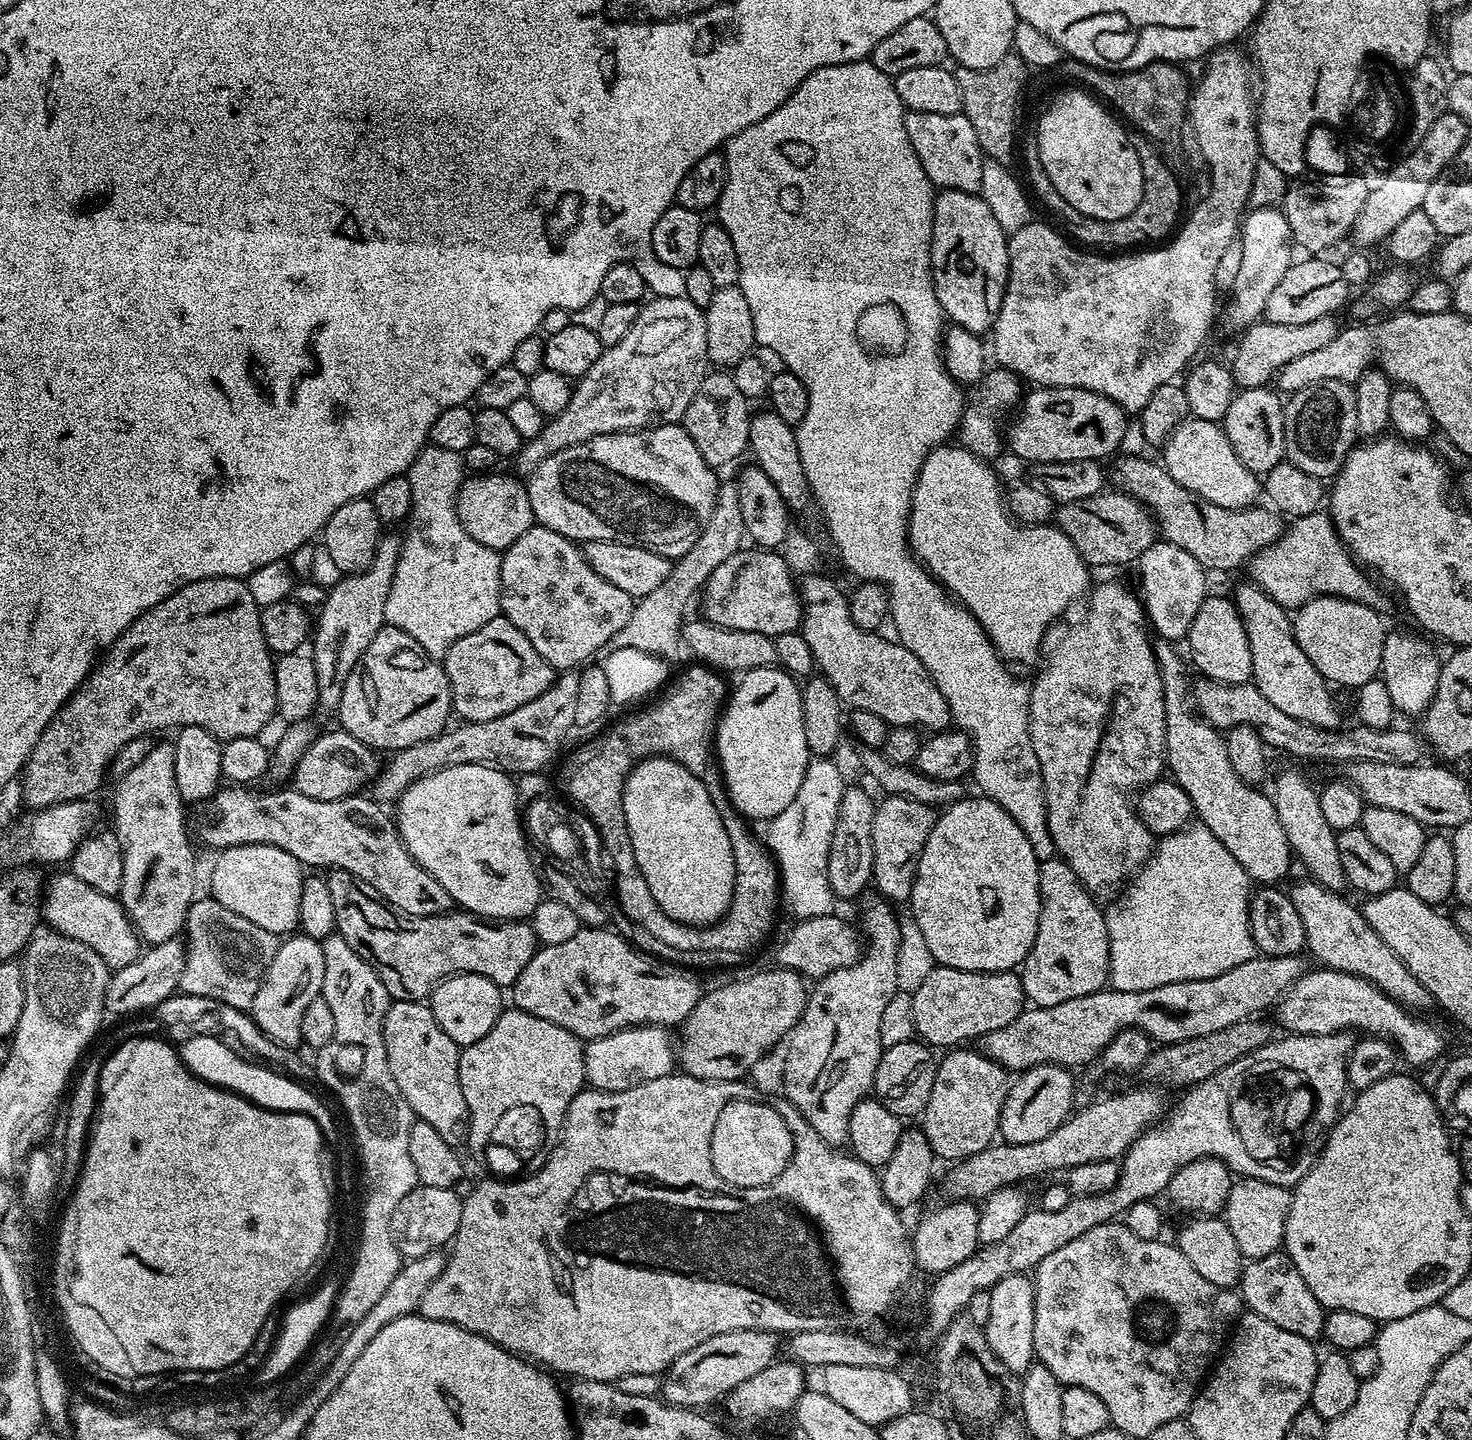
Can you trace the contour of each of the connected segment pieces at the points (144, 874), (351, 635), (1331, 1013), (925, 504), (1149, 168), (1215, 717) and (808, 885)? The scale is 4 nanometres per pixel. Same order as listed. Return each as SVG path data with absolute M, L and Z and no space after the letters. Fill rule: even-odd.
M157 743L150 754L146 754L146 758L142 758L142 762L130 770L130 774L119 777L117 784L120 785L112 800L111 827L118 838L118 846L122 846L122 886L118 899L141 941L148 946L177 939L181 935L184 921L188 919L188 907L198 896L196 856L192 853L193 841L190 839L186 816L184 820L186 801L181 798L178 782L174 778L175 749L175 743Z
M381 535L376 543L374 558L370 566L340 578L336 585L328 588L328 597L318 610L320 621L315 621L314 635L310 640L310 655L314 662L314 678L318 684L317 705L335 713L340 706L342 690L350 670L362 658L366 646L374 642L374 634L385 627L386 598L394 582L394 570L400 557L401 537Z
M1321 967L1320 972L1305 971L1304 975L1284 993L1279 1001L1279 1027L1288 1034L1321 1036L1357 1028L1360 1034L1375 1034L1396 1045L1399 1055L1412 1064L1428 1064L1440 1056L1444 1036L1436 1032L1424 1018L1396 1004L1382 990L1361 976L1336 972Z
M948 442L941 447L932 449L928 457L925 458L922 470L916 479L916 489L912 491L912 510L908 514L908 543L911 547L912 555L915 556L916 559L944 585L945 589L947 589L959 603L967 608L969 614L984 627L984 633L991 638L996 651L1000 653L1005 661L1013 662L1012 660L1017 660L1020 664L1032 664L1036 660L1037 663L1038 657L1042 652L1045 632L1069 611L1067 608L1071 606L1072 600L1078 599L1080 595L1083 597L1085 593L1089 591L1089 565L1085 564L1083 558L1078 554L1074 542L1070 542L1070 538L1061 528L1057 528L1051 523L1021 524L1015 519L1010 518L1010 509L1006 503L1006 492L1002 484L1000 488L1000 480L996 477L995 470L991 468L993 465L989 463L989 461L981 460L980 457L973 454L969 448L957 446L955 443L953 444L954 445L952 445L952 442Z
M1143 134L1133 135L1132 145L1142 162L1144 171L1144 193L1138 206L1130 215L1121 220L1089 220L1078 210L1074 210L1074 206L1070 206L1070 202L1066 202L1066 198L1062 198L1062 194L1058 194L1058 190L1054 190L1050 178L1046 178L1046 170L1042 170L1042 158L1038 158L1038 146L1035 139L1028 138L1028 141L1025 142L1024 160L1028 163L1028 180L1032 183L1033 188L1031 191L1033 193L1036 191L1040 195L1041 202L1050 211L1057 212L1072 227L1070 236L1077 245L1087 246L1092 250L1132 250L1137 246L1152 246L1157 242L1167 241L1173 235L1177 225L1181 223L1180 184L1176 181L1175 174L1168 169L1167 162L1156 153L1157 145Z
M1200 678L1191 685L1190 695L1195 707L1201 716L1212 725L1213 728L1227 730L1246 724L1258 730L1258 734L1264 740L1269 749L1281 748L1300 760L1344 760L1343 762L1355 762L1357 760L1373 760L1374 762L1386 762L1387 764L1418 764L1425 759L1426 744L1419 735L1407 732L1401 726L1393 726L1387 732L1379 732L1373 728L1356 726L1353 732L1345 736L1336 736L1335 731L1310 726L1306 722L1298 722L1298 718L1290 718L1290 714L1278 710L1268 701L1262 690L1256 688L1255 683L1227 684L1207 678Z
M798 786L798 794L782 814L767 821L762 839L775 856L779 869L782 896L800 920L833 915L837 897L833 896L828 881L828 855L832 849L832 835L836 823L832 820L804 820L804 788Z

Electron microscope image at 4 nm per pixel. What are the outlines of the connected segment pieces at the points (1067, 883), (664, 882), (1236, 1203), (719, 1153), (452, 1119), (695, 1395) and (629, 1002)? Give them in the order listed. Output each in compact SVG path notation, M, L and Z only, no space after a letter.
M1059 858L1040 861L1038 890L1038 934L1019 973L1025 997L1037 1008L1049 1008L1070 998L1101 991L1110 980L1110 942L1108 922L1102 908L1100 912L1096 905L1097 897L1081 884L1067 862Z
M649 755L633 767L624 784L622 814L634 846L634 858L638 858L638 870L654 894L654 902L680 924L711 926L728 915L735 892L735 864L730 838L710 802L710 794L703 781L693 772L686 770L676 760L666 756Z
M1240 1178L1233 1183L1222 1219L1230 1226L1230 1234L1234 1234L1234 1242L1238 1242L1238 1250L1244 1255L1245 1261L1266 1258L1266 1254L1283 1249L1286 1218L1291 1205L1292 1192L1274 1182Z
M763 1099L731 1100L722 1106L722 1114L718 1114L718 1122L714 1122L714 1134L710 1134L710 1158L714 1162L714 1170L718 1178L730 1182L735 1188L761 1188L773 1184L792 1161L793 1150L790 1126L786 1126L782 1114L778 1114L778 1110L774 1110L771 1103Z
M392 1000L384 1019L384 1045L386 1058L390 1062L390 1074L394 1074L394 1082L398 1090L402 1090L402 1098L406 1098L415 1119L430 1122L430 1126L434 1126L436 1133L447 1144L463 1145L468 1139L468 1107L466 1098L462 1098L462 1086L458 1082L461 1045L454 1043L450 1034L446 1034L442 1026L438 1026L431 1007L418 1000Z
M730 1330L726 1334L714 1334L714 1338L706 1338L694 1350L686 1350L666 1369L662 1380L662 1396L667 1403L677 1404L693 1410L703 1409L703 1404L712 1404L715 1400L723 1401L746 1378L754 1378L754 1374L762 1374L766 1366L777 1359L776 1347L781 1347L782 1340L775 1332L759 1332L758 1330Z
M584 926L566 938L566 942L537 947L522 974L510 985L511 1003L526 1014L534 1014L534 1018L546 1018L546 1022L570 1030L570 1034L585 1042L621 1032L624 1028L683 1025L702 995L700 980L692 973L695 971L679 966L673 972L655 972L650 961L643 960L618 933L608 930L604 926Z

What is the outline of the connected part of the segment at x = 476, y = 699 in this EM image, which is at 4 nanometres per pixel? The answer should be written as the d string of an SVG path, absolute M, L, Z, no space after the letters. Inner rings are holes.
M495 616L486 626L458 638L442 657L444 672L452 688L452 707L461 721L489 720L518 706L526 706L554 682L554 670L530 646L530 638L505 616Z

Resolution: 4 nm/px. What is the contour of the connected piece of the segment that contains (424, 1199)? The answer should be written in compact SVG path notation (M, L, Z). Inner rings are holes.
M418 1184L403 1196L391 1216L391 1231L401 1257L412 1259L439 1251L455 1237L463 1208L463 1199L457 1194L448 1187Z

